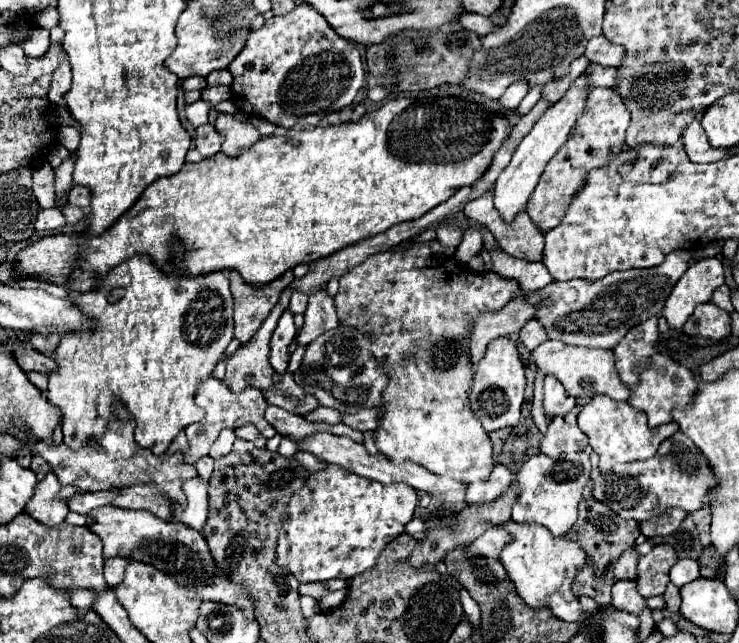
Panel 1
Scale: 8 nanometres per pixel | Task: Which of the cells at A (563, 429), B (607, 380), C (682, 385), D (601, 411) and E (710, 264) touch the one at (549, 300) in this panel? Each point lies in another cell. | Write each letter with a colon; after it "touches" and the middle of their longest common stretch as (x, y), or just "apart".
A: apart
B: touches (578, 345)
C: touches (633, 327)
D: apart
E: touches (672, 289)

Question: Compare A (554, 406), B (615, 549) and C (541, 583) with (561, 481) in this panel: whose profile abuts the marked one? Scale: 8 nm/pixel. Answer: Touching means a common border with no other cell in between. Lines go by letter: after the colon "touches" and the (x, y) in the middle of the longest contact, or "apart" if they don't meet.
A: apart
B: touches (576, 518)
C: touches (539, 524)

